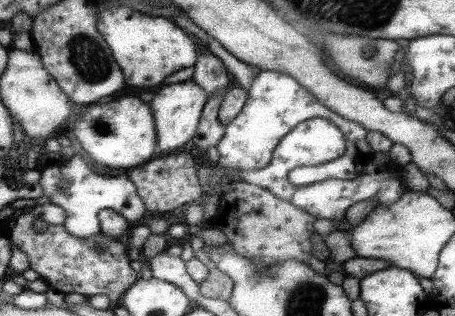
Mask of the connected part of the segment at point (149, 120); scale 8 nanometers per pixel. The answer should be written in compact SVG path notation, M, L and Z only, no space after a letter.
M122 97L106 103L96 113L88 107L80 112L80 119L74 124L75 137L94 163L114 169L130 169L142 165L154 157L157 147L155 118L148 105L147 101L138 101L134 97Z

